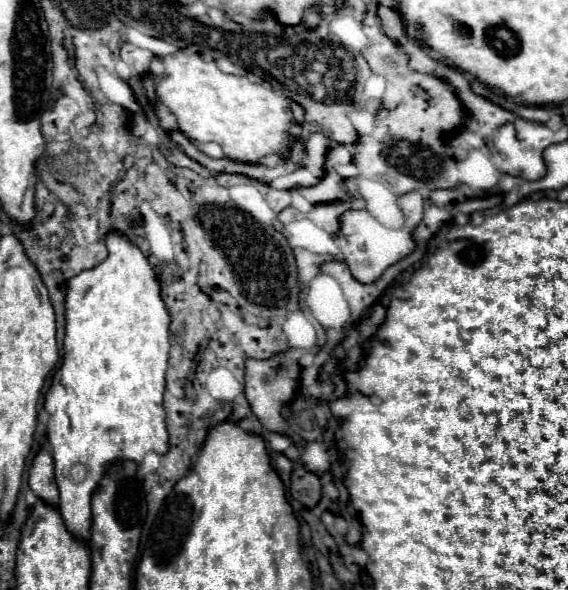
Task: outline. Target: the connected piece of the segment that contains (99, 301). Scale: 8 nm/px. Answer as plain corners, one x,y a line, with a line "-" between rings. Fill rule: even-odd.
109,231
105,243
107,243
107,249
109,249
107,259
103,263
99,263
97,267
81,271
79,275
71,277
67,281
67,295
65,295
67,329
65,329
65,341
63,341
63,351
65,353
63,353
61,367
53,375
53,383
51,383
49,391
45,393
45,411
49,413
47,439
51,443
53,461
55,461
55,479
57,479
57,487
59,487
59,493
61,493
59,511
61,511
69,531
83,541
89,539
91,493
97,489
97,483
99,483
101,475
105,473
105,465
115,461
115,459
141,461
143,455
151,449
157,451
157,453
165,453
169,449
169,443
167,443
169,435
167,435
167,429
165,429
165,411
163,411
163,391
165,391
165,371
167,371
167,359
169,359
169,323
171,323
171,315
169,315
169,311
165,307
165,301
161,297
161,285
159,285
157,273
151,267
151,263
147,261
147,257
141,253
141,249
131,239
127,239
121,231

